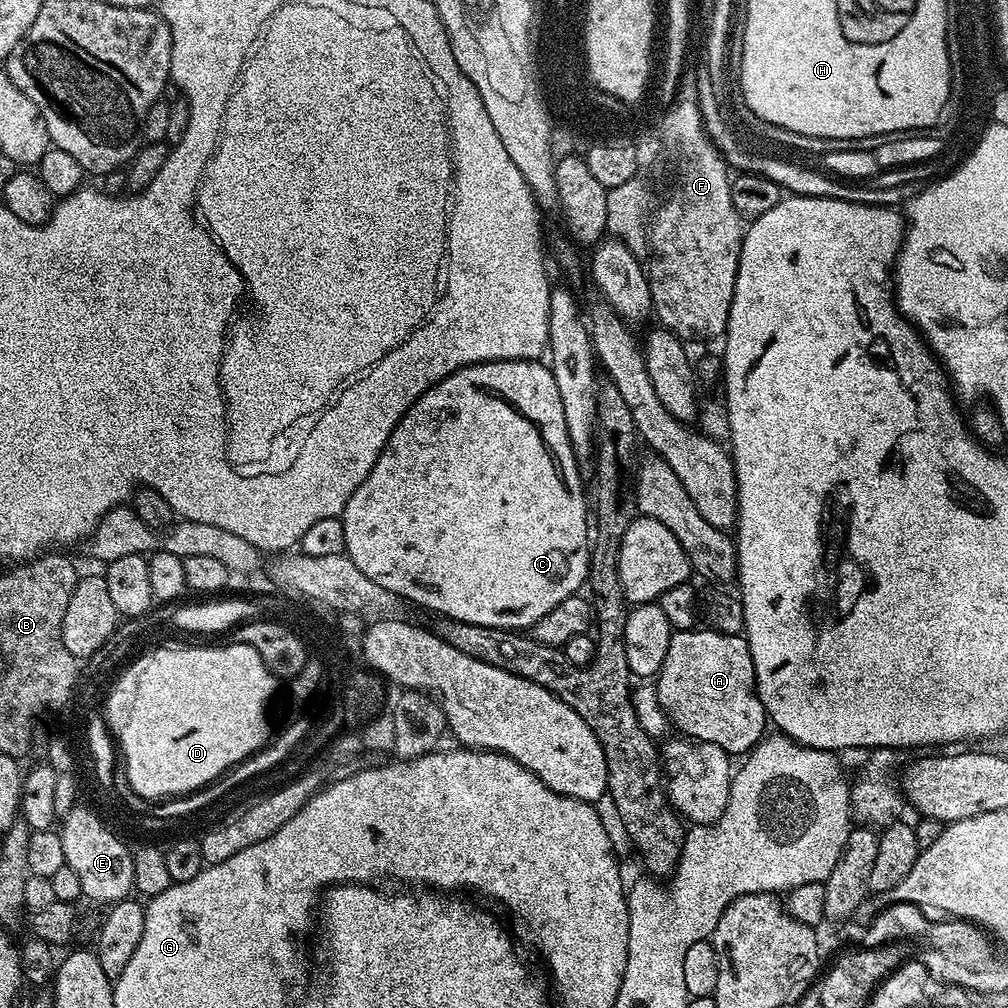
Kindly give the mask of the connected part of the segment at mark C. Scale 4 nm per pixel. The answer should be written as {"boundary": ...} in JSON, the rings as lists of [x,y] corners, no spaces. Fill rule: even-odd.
{"boundary":[[[491,360],[481,364],[471,364],[450,373],[446,378],[439,380],[430,390],[426,390],[426,394],[422,394],[410,406],[410,410],[406,410],[406,414],[398,422],[398,426],[394,426],[382,454],[378,454],[378,462],[374,462],[374,470],[370,470],[370,474],[362,482],[362,486],[358,486],[358,490],[354,490],[354,494],[350,494],[350,502],[346,502],[342,517],[346,530],[344,551],[352,559],[354,566],[358,566],[358,570],[362,570],[362,574],[366,574],[366,578],[378,582],[378,586],[386,586],[386,590],[390,590],[395,596],[399,596],[405,601],[411,602],[413,600],[414,603],[421,604],[422,607],[429,608],[432,612],[440,612],[436,614],[441,617],[458,622],[470,622],[474,626],[486,626],[487,628],[528,630],[531,629],[532,625],[537,624],[543,616],[550,614],[550,610],[554,610],[554,606],[558,606],[558,602],[577,595],[585,587],[590,555],[590,504],[586,499],[586,488],[583,488],[580,483],[582,483],[582,477],[576,465],[566,430],[566,414],[562,406],[562,394],[558,394],[558,382],[554,382],[551,367],[540,360]]]}

